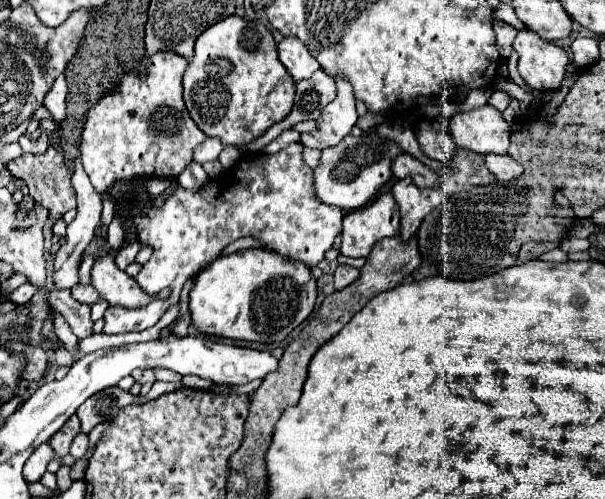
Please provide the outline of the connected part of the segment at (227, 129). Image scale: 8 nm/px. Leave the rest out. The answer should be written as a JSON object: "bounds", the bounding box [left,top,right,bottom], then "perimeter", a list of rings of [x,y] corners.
{"bounds":[183,16,295,146],"perimeter":[[[229,16],[207,28],[195,42],[195,54],[183,76],[183,100],[193,122],[207,134],[221,140],[225,146],[243,146],[265,134],[267,128],[281,122],[293,108],[295,82],[277,56],[273,34],[261,22],[247,22]]]}

